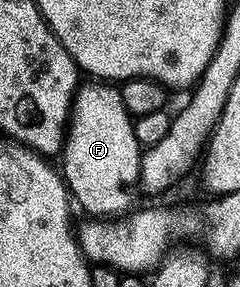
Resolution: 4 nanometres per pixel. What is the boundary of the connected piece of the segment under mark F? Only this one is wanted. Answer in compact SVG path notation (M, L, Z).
M109 82L89 83L93 84L82 83L73 96L73 107L69 110L69 126L65 134L65 146L63 149L65 161L59 164L59 171L65 181L65 187L69 189L70 197L75 201L76 207L78 204L83 211L89 212L85 214L93 218L121 218L134 207L133 199L136 198L137 192L139 193L139 185L141 182L141 154L143 149L139 141L135 138L135 130L133 129L134 117L130 116L127 106L123 106L120 87L114 86Z

